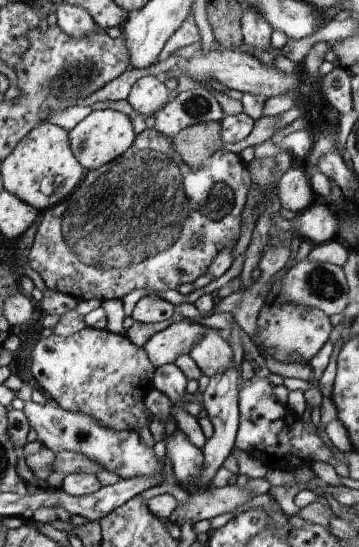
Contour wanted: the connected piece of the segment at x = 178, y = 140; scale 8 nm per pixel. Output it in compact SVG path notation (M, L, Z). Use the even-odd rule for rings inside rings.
M214 121L191 125L173 139L174 148L190 167L196 167L204 159L216 153L224 145L221 138L222 122Z

